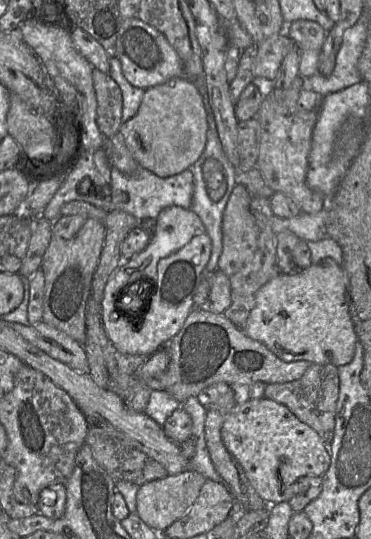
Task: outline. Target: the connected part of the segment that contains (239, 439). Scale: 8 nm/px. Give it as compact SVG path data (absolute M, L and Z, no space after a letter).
M239 397L238 402L226 415L221 432L226 449L240 464L259 497L268 504L288 502L294 495L294 483L299 478L304 476L321 477L330 466L329 447L318 433L301 422L286 406L266 397L259 399Z

